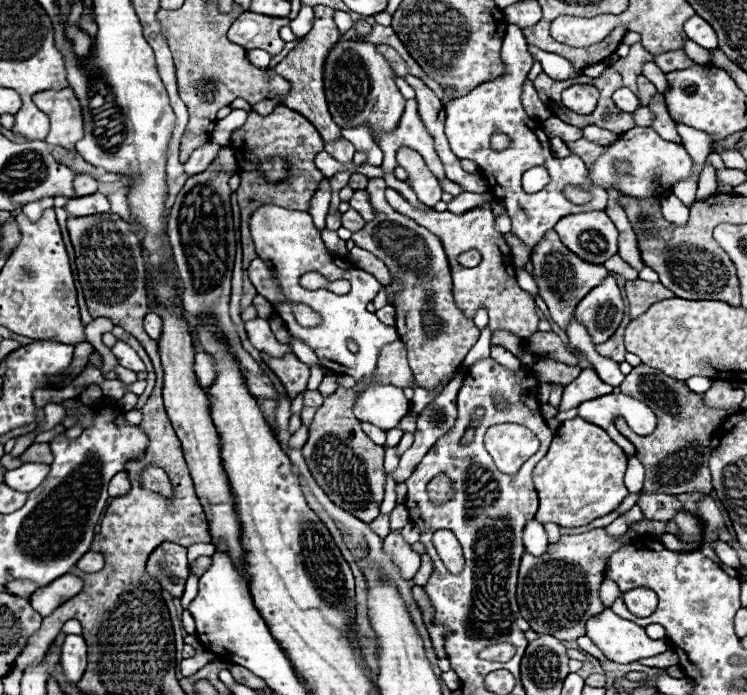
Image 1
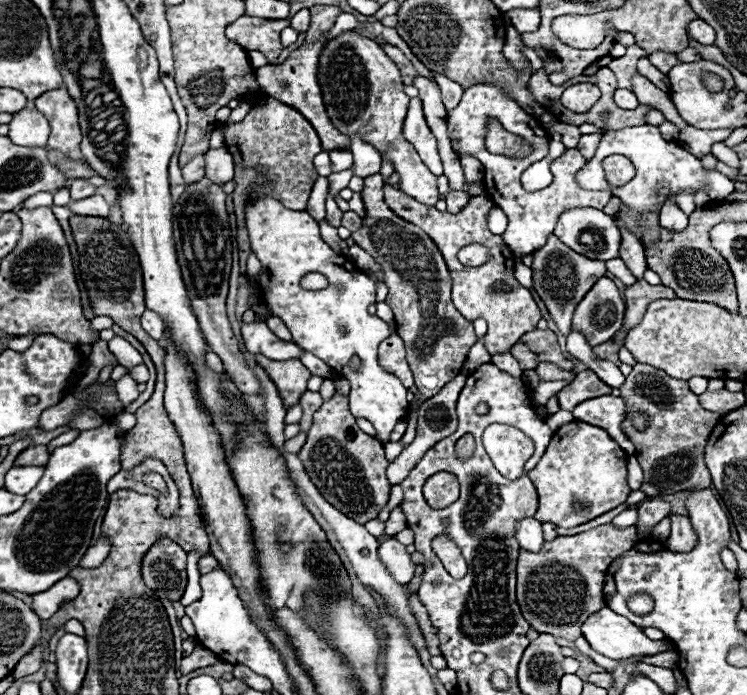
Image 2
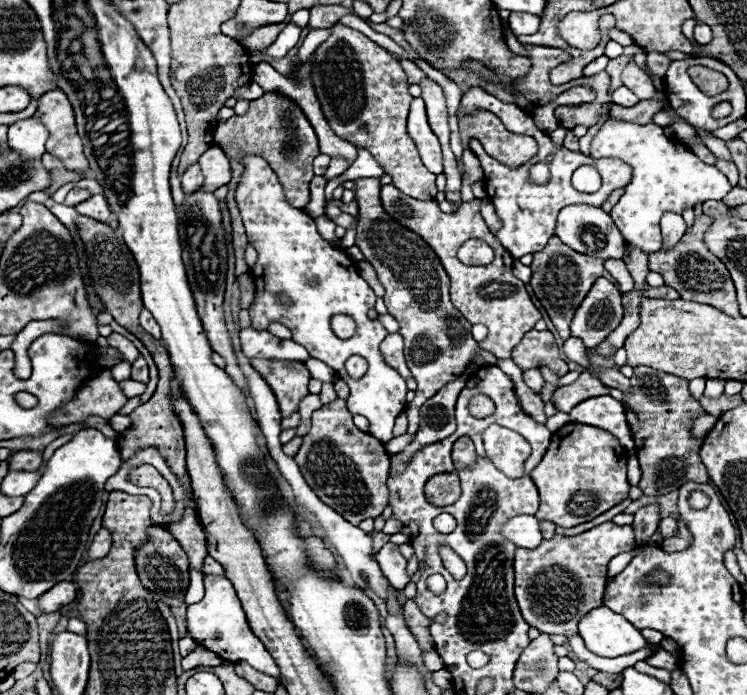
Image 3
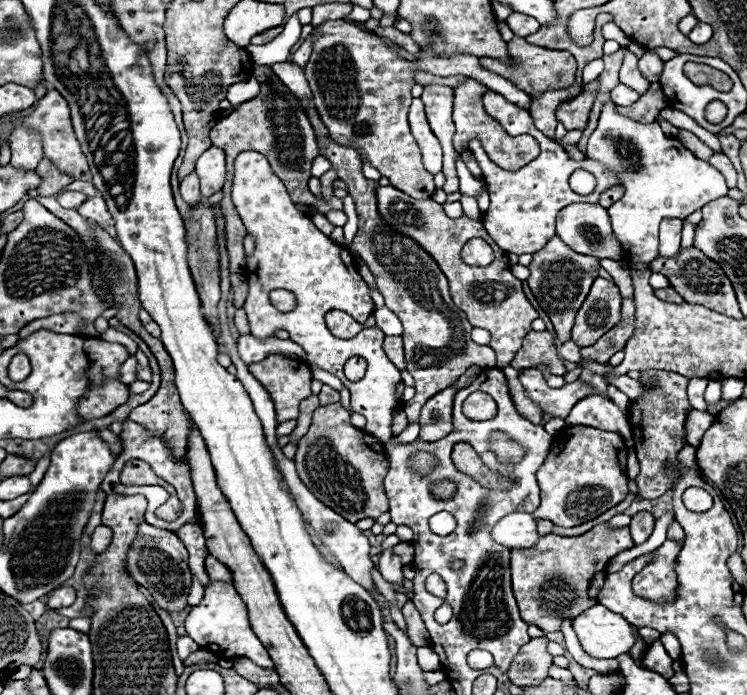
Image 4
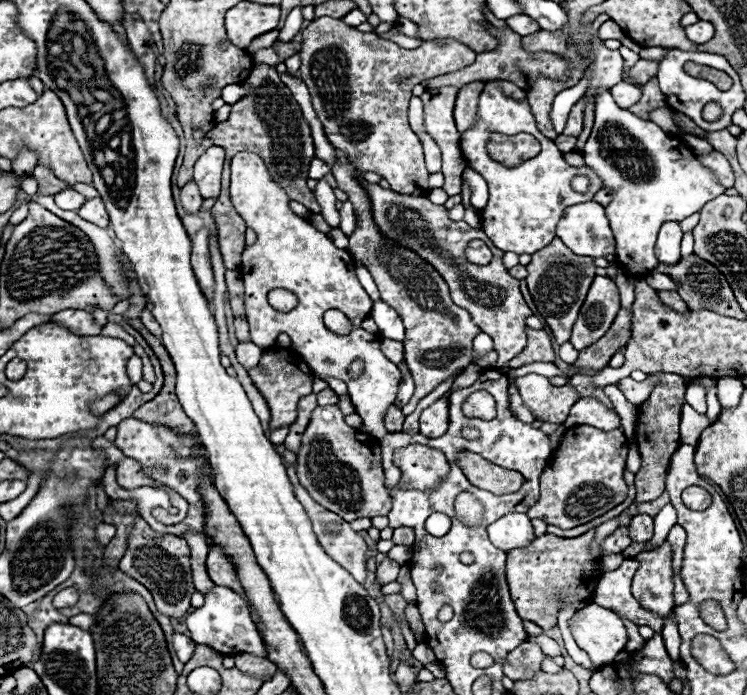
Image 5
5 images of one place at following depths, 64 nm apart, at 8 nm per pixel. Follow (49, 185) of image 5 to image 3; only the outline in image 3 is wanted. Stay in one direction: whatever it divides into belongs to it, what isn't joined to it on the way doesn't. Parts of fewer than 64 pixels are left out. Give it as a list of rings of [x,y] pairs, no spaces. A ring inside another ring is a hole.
[[[44,154],[44,156],[42,156],[42,164],[44,164],[44,168],[50,172],[50,186],[44,190],[46,194],[54,194],[60,186],[64,186],[64,184],[68,184],[68,182],[78,182],[78,180],[82,180],[80,174],[68,172],[68,170],[60,164],[60,160],[56,160],[54,156]]]

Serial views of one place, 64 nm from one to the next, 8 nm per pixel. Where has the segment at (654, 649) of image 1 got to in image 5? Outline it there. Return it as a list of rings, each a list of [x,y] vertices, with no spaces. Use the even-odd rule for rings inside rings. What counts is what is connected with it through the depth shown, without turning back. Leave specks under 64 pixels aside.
[[[598,604],[580,608],[568,620],[568,628],[576,644],[588,652],[592,660],[592,672],[598,670],[602,664],[614,662],[616,654],[622,652],[628,642],[626,628],[618,614]]]

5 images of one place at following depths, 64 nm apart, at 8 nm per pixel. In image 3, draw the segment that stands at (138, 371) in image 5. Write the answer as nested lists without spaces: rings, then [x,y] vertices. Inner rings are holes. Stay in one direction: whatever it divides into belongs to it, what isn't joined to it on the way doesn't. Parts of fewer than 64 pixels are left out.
[[[120,362],[112,368],[112,376],[116,382],[124,382],[124,380],[130,380],[130,368],[132,364],[130,362]]]

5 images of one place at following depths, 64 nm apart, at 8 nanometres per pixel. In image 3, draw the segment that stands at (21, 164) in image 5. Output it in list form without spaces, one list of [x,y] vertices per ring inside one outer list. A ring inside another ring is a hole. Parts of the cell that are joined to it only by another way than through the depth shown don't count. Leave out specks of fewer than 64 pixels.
[[[34,118],[8,126],[8,144],[18,154],[22,154],[22,160],[38,160],[44,154],[46,138],[46,128],[42,124],[36,124]]]

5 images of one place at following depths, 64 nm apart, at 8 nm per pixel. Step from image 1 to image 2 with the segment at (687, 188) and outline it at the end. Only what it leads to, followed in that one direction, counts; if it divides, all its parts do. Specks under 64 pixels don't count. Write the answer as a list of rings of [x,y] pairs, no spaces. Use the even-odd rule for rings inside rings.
[[[682,192],[682,194],[680,194],[680,200],[678,200],[678,206],[680,206],[680,210],[682,210],[686,216],[690,216],[690,214],[696,210],[696,206],[694,206],[694,196],[692,196],[690,192]]]

